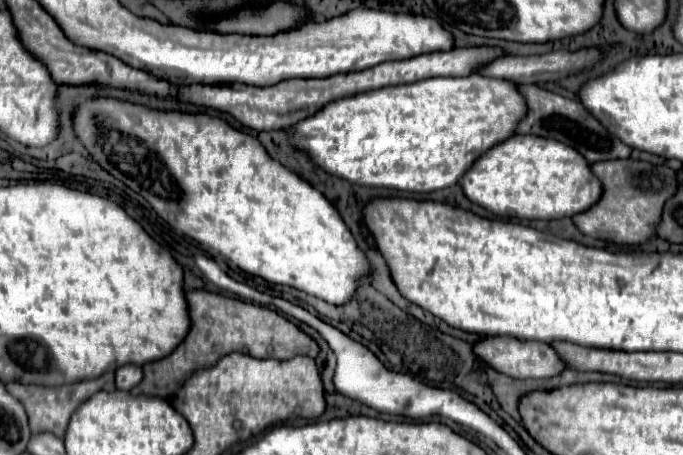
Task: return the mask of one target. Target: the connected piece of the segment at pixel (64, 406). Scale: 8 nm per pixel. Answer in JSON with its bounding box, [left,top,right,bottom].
[6,372,114,438]

